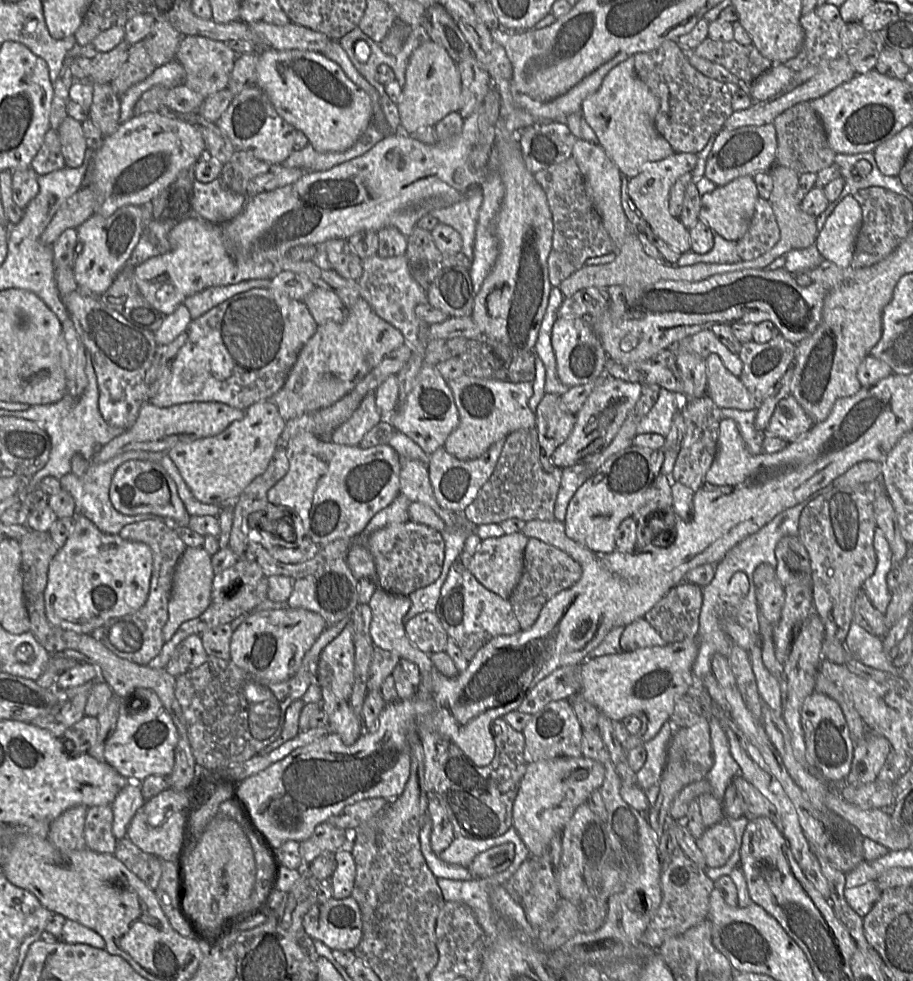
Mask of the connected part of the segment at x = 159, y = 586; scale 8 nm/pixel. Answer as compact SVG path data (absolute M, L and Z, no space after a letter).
M143 520L124 526L118 535L126 540L143 542L152 551L153 565L146 602L135 612L115 617L104 625L103 644L115 655L140 665L147 665L156 657L165 643L162 629L168 619L168 602L171 595L176 564L187 546L177 531L157 520Z

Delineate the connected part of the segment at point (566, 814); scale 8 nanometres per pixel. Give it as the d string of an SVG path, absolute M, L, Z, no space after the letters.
M582 755L528 764L513 803L512 827L527 847L531 859L540 856L551 839L561 833L577 807L601 787L605 774L606 768L601 762Z

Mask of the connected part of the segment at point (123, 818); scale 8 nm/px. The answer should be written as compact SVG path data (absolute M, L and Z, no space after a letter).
M129 782L117 794L111 804L113 811L112 832L117 840L127 835L134 815L144 806L145 802L140 790L140 782Z

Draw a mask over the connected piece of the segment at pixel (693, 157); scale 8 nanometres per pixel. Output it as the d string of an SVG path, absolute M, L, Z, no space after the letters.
M674 153L673 155L645 166L635 177L628 180L628 195L653 230L674 251L681 254L690 250L690 229L687 229L679 218L669 212L670 190L676 180L684 173L692 172L698 156L694 153Z

